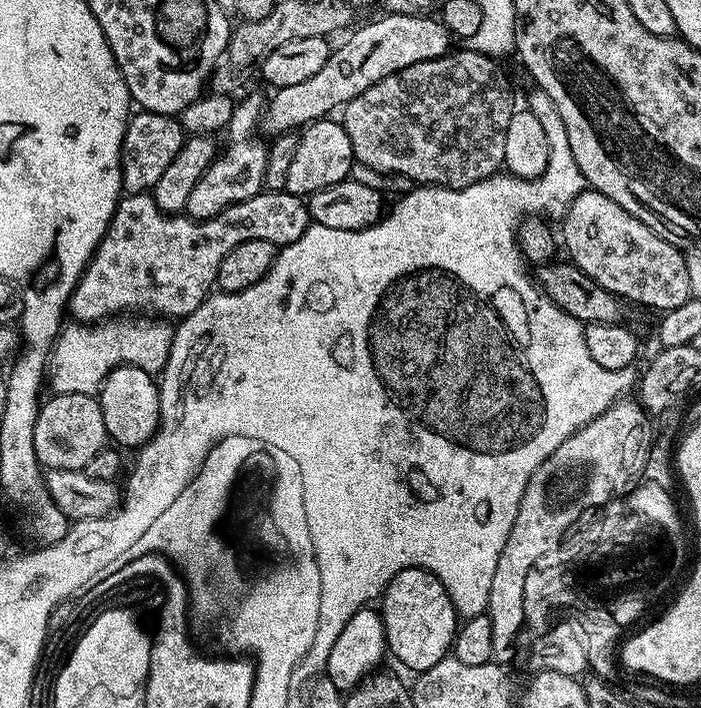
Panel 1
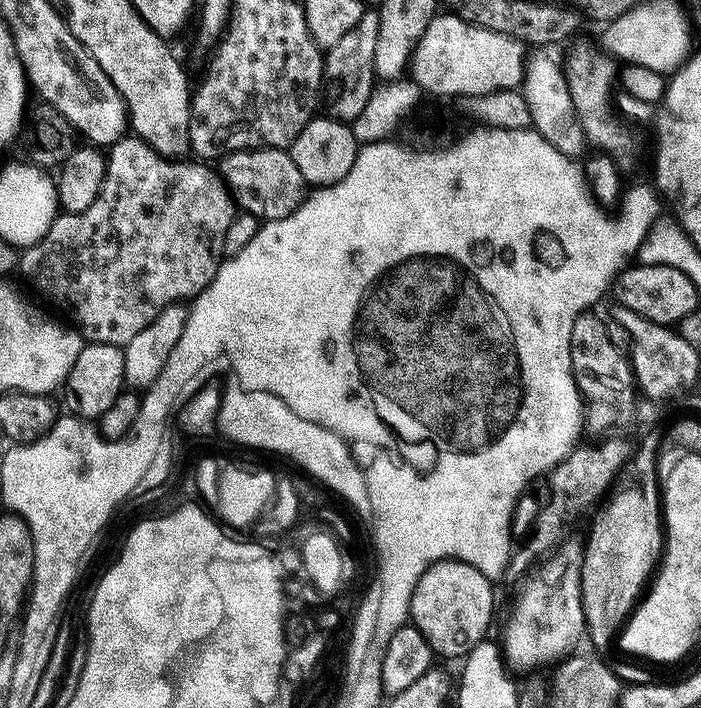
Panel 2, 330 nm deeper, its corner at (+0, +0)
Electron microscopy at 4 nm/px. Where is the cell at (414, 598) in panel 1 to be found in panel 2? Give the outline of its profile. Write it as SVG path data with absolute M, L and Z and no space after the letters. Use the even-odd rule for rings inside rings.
M440 560L437 564L431 564L414 586L414 594L408 607L411 623L423 634L437 657L467 657L474 650L474 646L487 637L484 635L492 624L492 588L493 581L486 579L464 560Z

